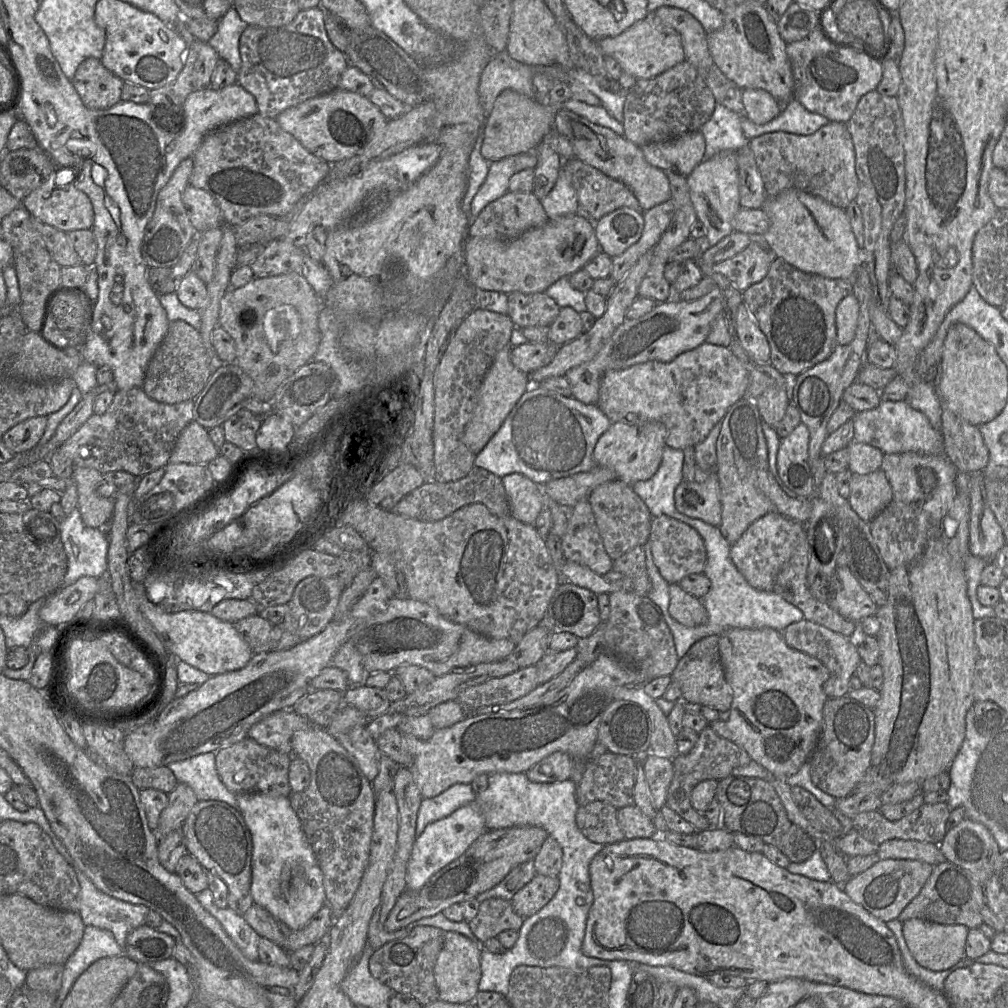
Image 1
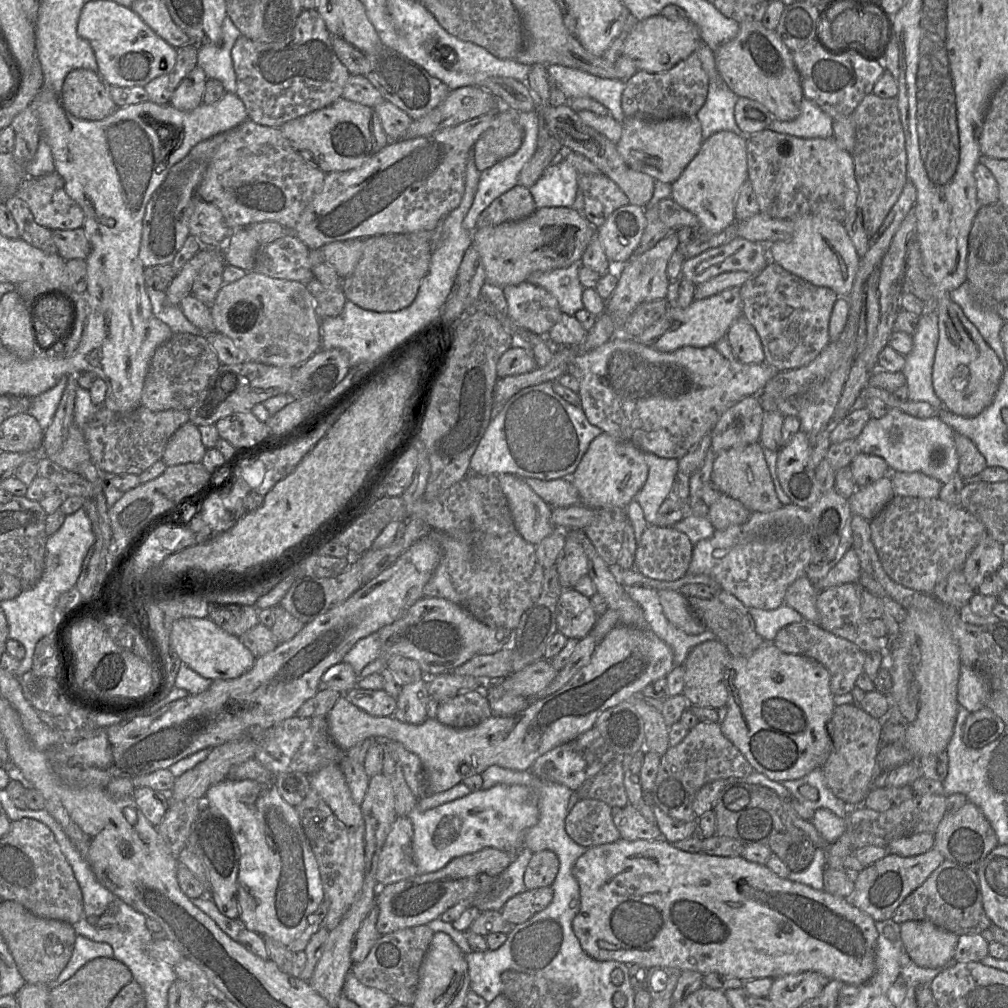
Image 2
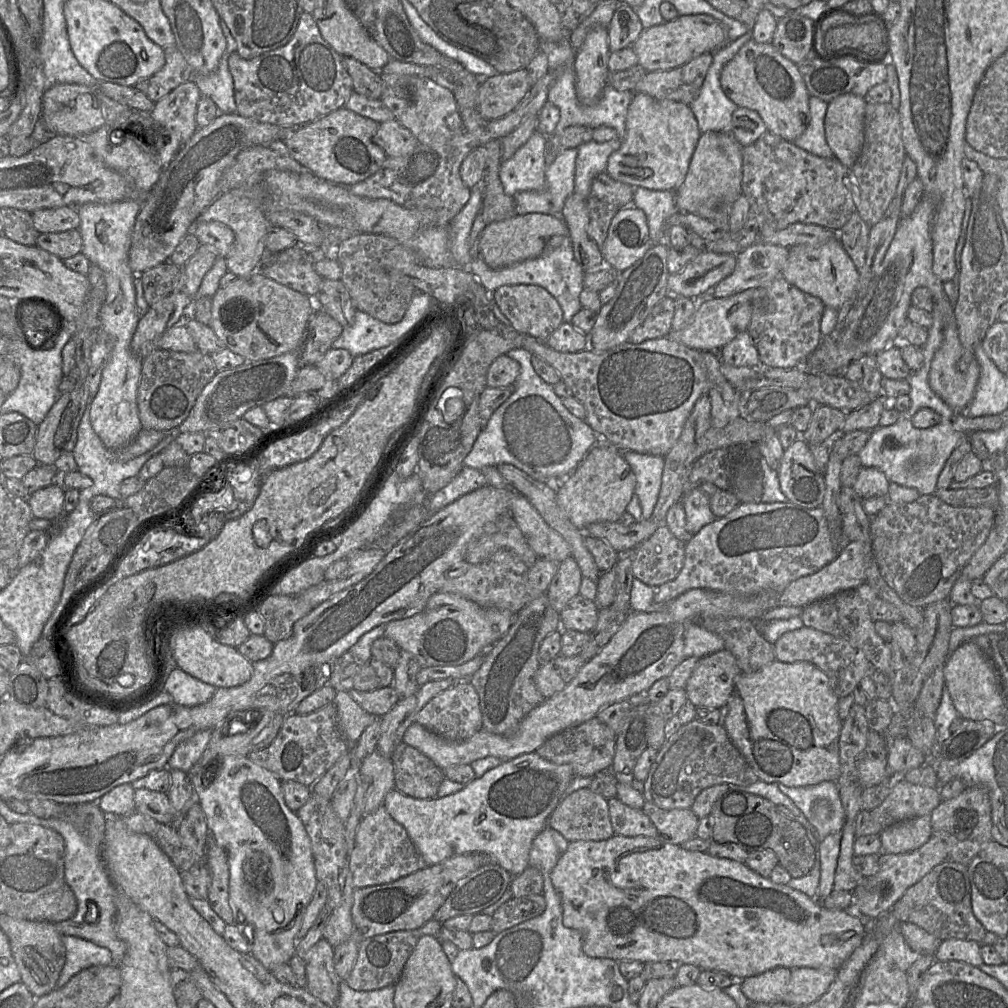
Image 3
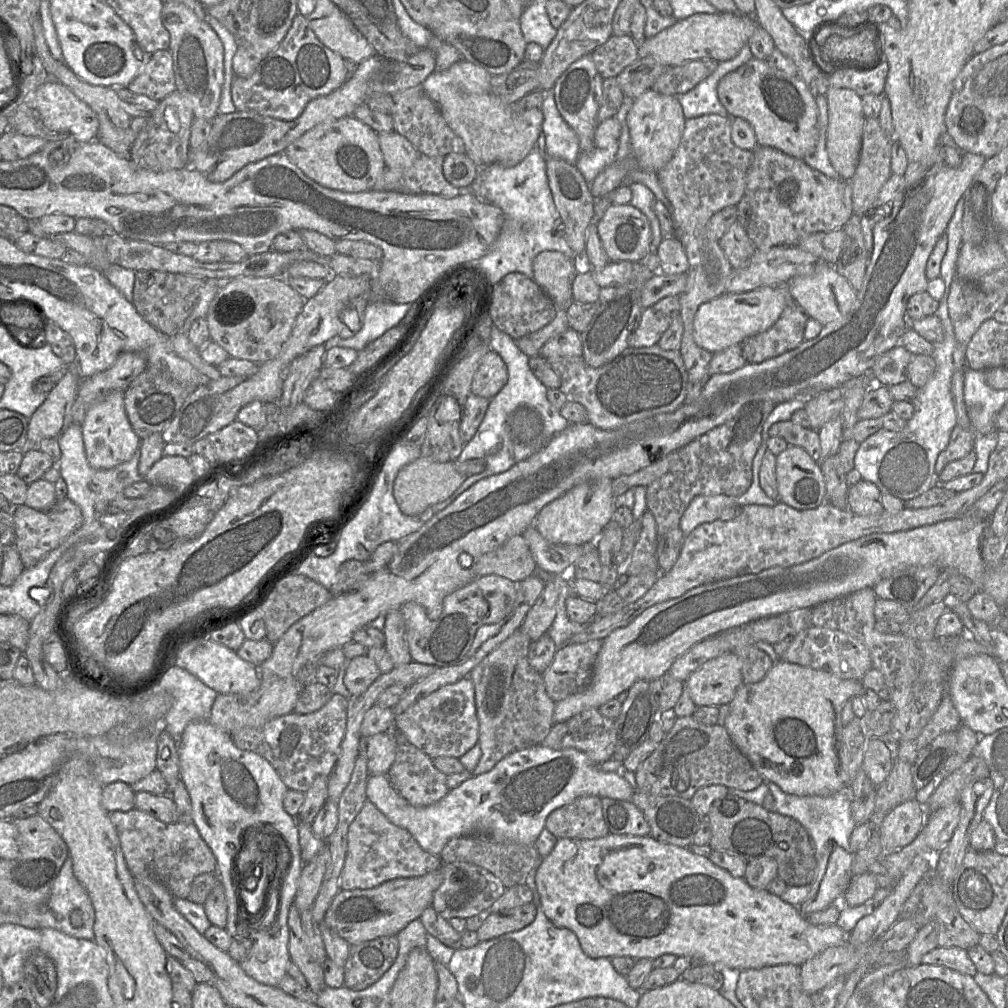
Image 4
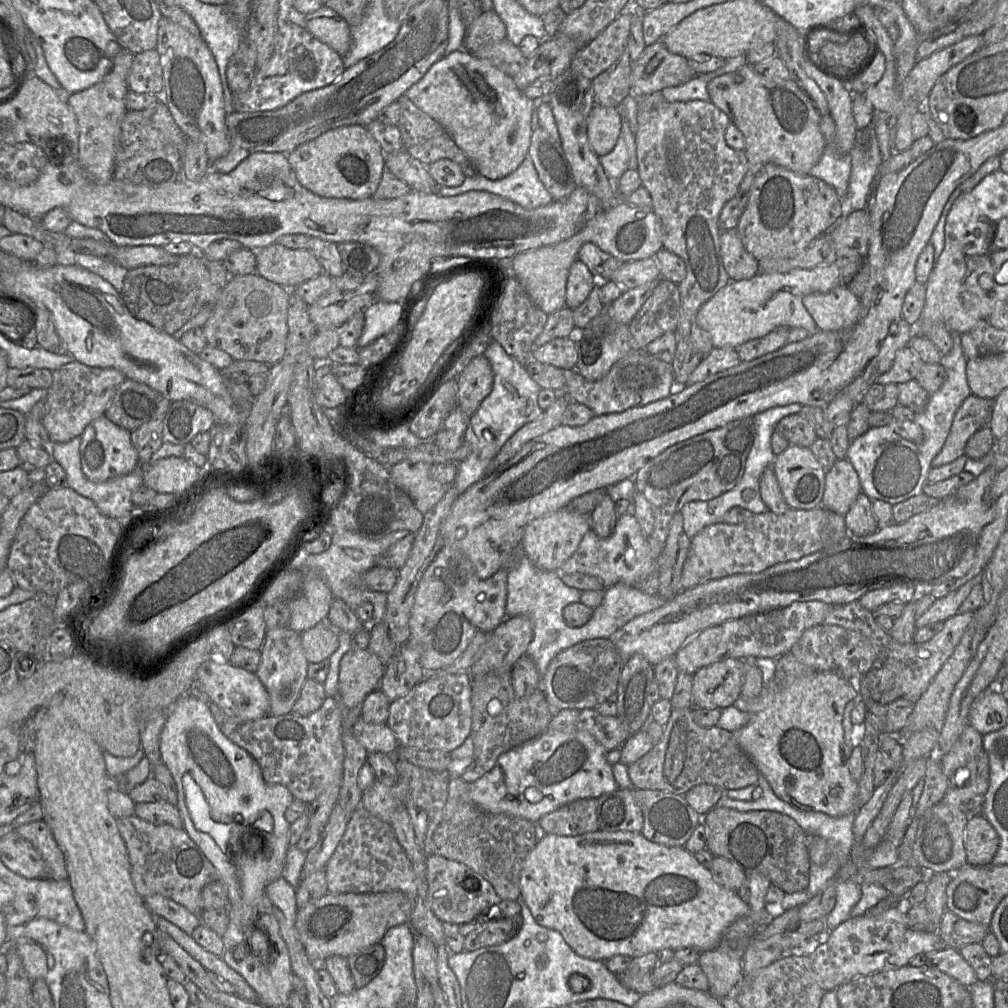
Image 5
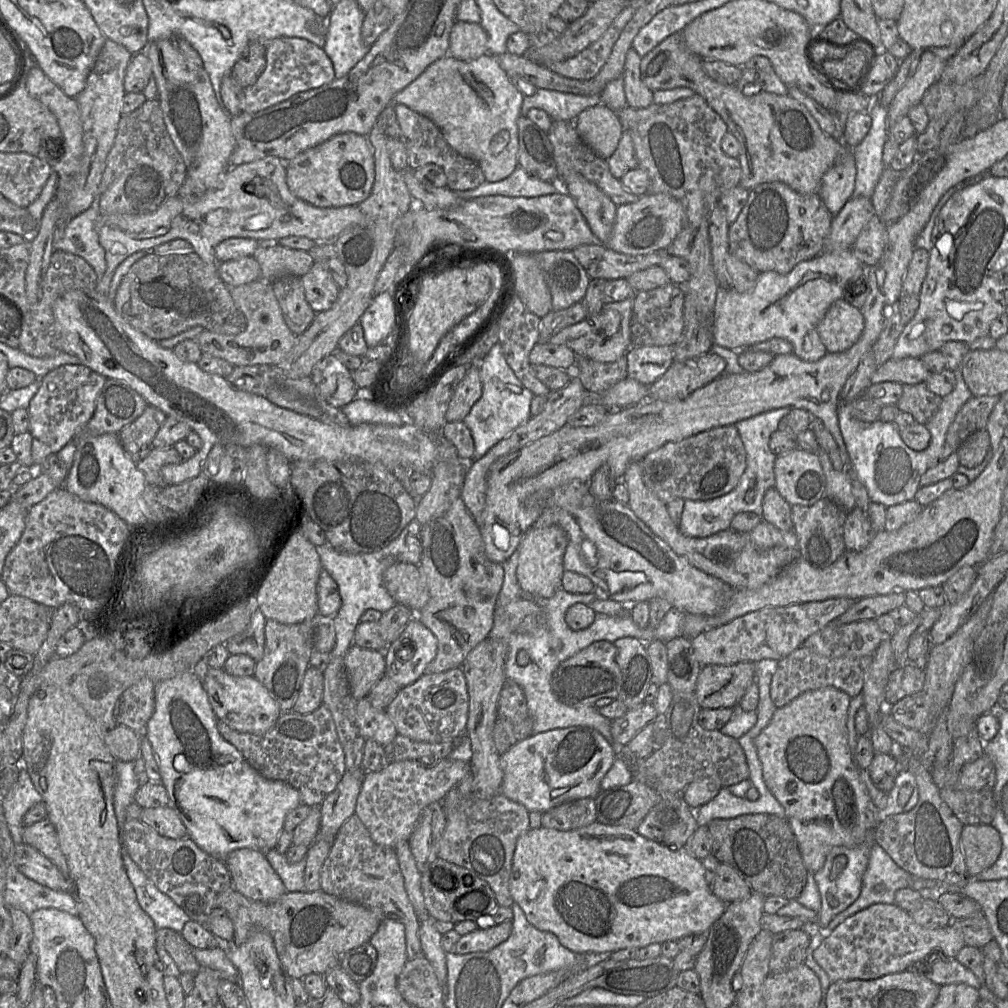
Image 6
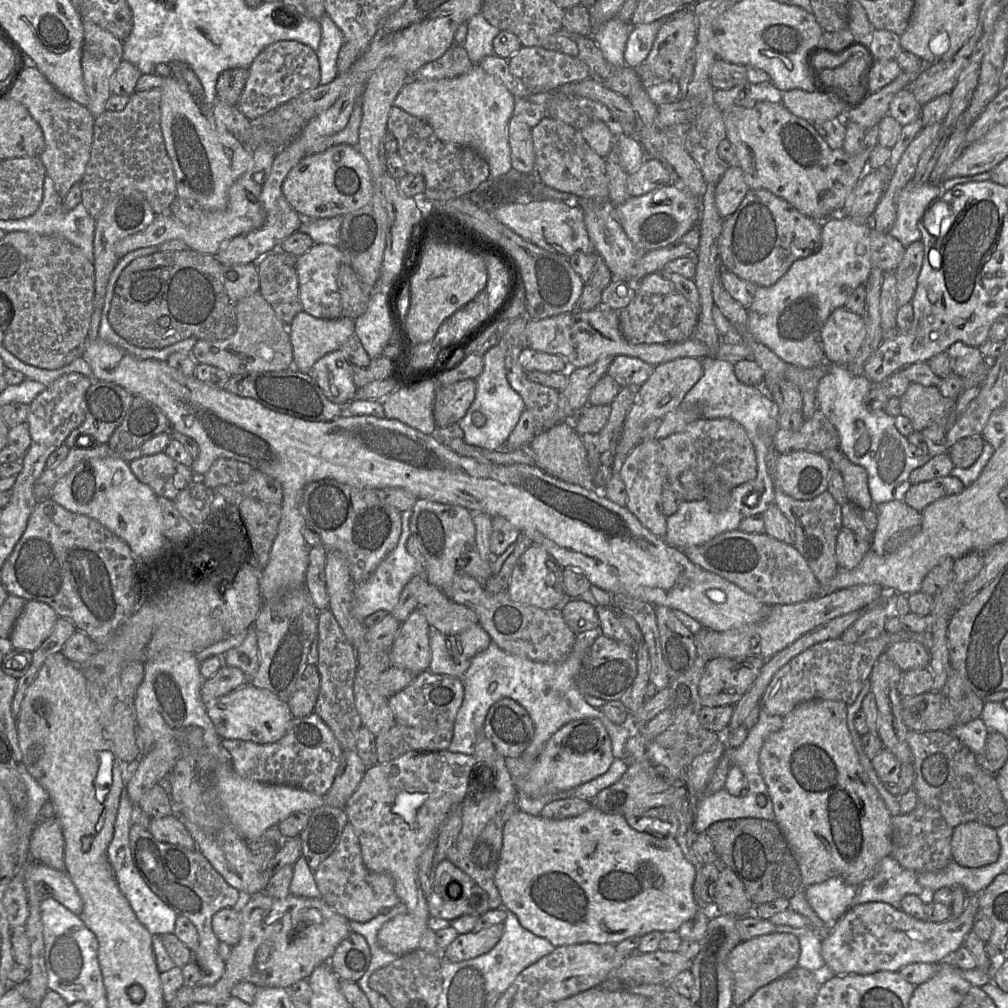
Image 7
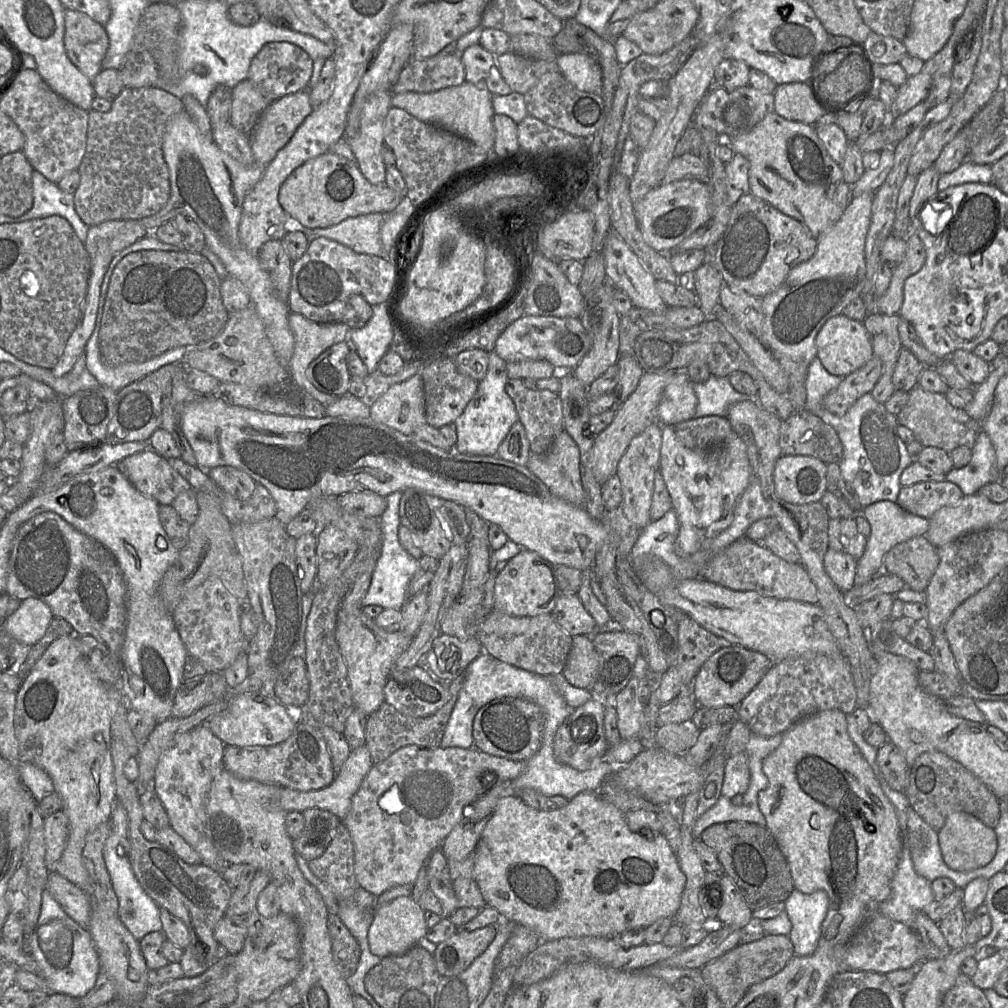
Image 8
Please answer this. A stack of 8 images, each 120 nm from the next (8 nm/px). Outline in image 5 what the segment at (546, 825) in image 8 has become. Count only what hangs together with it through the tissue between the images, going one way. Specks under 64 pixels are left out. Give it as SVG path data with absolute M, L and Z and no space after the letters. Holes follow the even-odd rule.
M597 830L577 836L560 836L547 833L537 841L526 856L520 874L520 896L529 908L534 920L540 926L558 931L570 948L579 956L591 960L607 961L615 955L636 958L663 949L674 951L695 948L701 953L716 948L725 930L736 919L749 914L749 906L740 898L738 892L728 890L712 877L710 869L699 863L695 856L684 846L665 846L646 839L641 832Z

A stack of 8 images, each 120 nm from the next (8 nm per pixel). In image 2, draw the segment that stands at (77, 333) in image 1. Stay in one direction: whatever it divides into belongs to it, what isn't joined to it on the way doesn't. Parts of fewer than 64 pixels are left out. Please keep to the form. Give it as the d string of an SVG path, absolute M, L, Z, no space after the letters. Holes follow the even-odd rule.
M56 293L42 298L36 305L33 321L37 349L71 337L76 325L75 316L75 303L69 295Z

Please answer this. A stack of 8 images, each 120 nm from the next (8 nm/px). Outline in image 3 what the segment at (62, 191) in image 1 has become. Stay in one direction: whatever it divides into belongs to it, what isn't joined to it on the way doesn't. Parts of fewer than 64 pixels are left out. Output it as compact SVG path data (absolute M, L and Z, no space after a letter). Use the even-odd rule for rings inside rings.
M76 207L39 209L32 213L34 226L41 233L57 233L78 229L80 217Z

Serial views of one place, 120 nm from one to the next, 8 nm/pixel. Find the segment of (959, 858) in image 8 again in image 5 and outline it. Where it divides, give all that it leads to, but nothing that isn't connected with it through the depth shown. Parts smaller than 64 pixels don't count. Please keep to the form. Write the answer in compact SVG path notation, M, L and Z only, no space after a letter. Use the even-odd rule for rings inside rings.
M982 814L972 815L964 831L964 847L967 864L986 866L1000 846L1000 838L995 828Z

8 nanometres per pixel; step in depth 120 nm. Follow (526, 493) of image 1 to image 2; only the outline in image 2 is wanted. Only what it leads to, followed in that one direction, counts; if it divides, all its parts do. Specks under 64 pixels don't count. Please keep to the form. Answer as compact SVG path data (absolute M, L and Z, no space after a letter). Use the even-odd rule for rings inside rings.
M498 475L516 531L529 543L538 545L557 528L551 521L552 507L516 475Z

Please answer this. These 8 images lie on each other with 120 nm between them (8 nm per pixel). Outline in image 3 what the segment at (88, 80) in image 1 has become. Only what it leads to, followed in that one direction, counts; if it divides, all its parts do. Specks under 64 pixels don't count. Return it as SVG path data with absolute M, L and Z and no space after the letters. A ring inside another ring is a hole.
M71 83L56 84L44 92L41 117L51 135L82 137L105 123L96 91L86 85Z

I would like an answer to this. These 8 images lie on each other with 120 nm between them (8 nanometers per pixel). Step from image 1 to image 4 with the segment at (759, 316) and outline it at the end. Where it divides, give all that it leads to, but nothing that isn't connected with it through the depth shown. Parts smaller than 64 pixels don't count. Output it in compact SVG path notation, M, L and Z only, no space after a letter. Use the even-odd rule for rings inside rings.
M796 302L787 305L769 329L747 338L741 344L747 363L760 363L798 347L805 341L808 320L808 315Z

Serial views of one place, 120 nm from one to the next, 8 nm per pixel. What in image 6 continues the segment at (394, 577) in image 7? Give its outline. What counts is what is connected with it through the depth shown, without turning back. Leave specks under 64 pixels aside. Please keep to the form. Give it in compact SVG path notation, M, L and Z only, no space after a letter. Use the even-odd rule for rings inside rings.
M414 519L387 546L371 553L351 554L340 551L329 543L316 547L323 568L327 570L338 585L342 600L339 611L331 618L336 629L336 645L330 652L331 660L345 657L348 649L354 644L355 629L361 622L361 616L367 609L372 608L384 613L396 604L384 585L383 574L387 568L400 562L399 556L404 549L406 537L410 533L419 536L419 530L420 525Z

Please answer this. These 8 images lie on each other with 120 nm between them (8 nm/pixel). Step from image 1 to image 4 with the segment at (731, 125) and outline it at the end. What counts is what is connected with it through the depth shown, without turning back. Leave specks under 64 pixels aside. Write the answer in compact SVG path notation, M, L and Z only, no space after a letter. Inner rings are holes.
M749 44L742 47L731 60L719 62L716 70L698 83L690 91L676 96L683 109L685 119L706 114L729 116L717 95L717 86L721 78L736 70L753 58Z

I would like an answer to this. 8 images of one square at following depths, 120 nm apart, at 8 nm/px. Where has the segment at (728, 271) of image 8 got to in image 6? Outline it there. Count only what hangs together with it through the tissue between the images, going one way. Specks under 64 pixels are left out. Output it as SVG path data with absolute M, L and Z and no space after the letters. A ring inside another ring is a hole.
M766 182L749 191L747 202L734 223L729 225L729 253L747 263L757 272L774 271L786 274L798 263L815 258L823 252L834 216L818 193L800 194L782 182Z

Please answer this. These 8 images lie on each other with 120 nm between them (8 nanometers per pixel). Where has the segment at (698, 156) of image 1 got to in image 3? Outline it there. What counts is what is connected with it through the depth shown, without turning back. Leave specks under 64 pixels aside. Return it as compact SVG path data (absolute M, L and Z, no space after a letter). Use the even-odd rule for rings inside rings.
M634 93L632 100L627 109L627 116L626 116L626 131L625 137L621 142L620 147L614 151L608 158L607 166L605 172L614 180L630 185L631 187L638 188L644 187L649 190L668 190L668 191L675 191L683 182L685 175L687 173L689 163L693 152L695 150L696 144L699 140L701 132L698 128L698 123L695 118L694 113L690 109L690 107L682 102L676 102L673 100L660 100L651 97L648 94L644 93Z

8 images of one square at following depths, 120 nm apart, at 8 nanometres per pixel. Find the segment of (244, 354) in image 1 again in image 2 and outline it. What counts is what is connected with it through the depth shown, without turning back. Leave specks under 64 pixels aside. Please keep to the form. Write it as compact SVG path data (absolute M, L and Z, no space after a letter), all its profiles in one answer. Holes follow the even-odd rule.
M250 271L235 282L223 284L210 312L215 330L243 349L249 361L295 368L321 349L321 318L304 283Z

